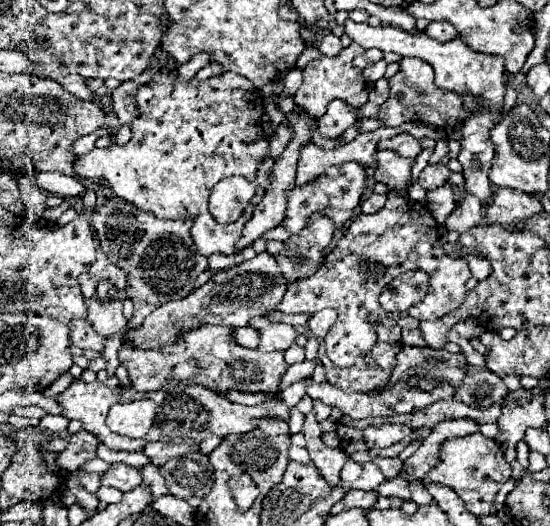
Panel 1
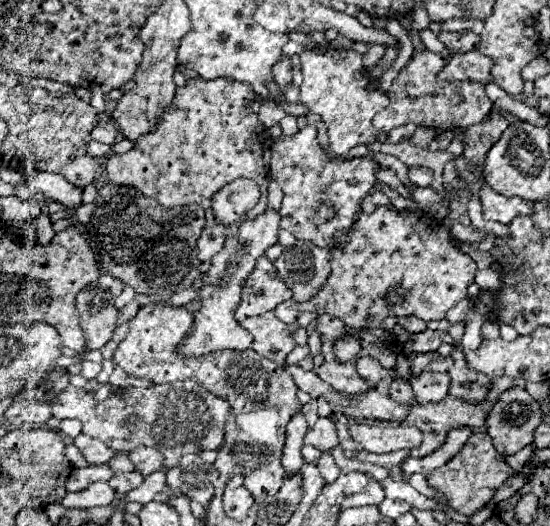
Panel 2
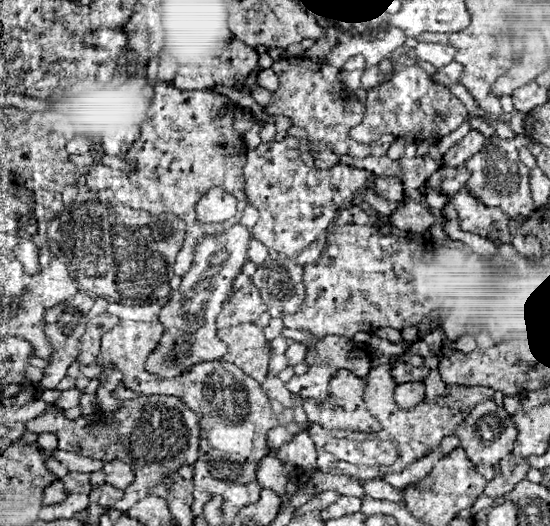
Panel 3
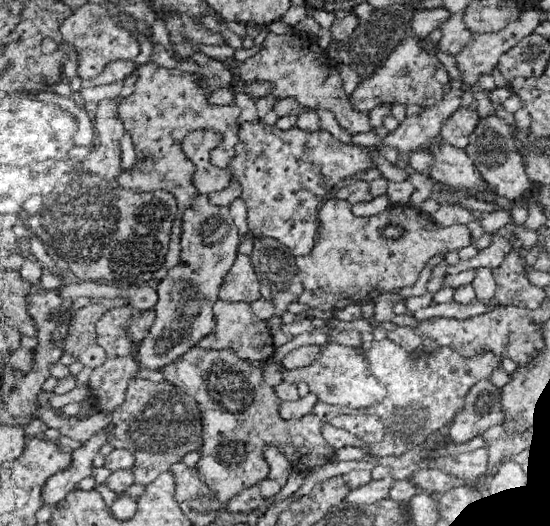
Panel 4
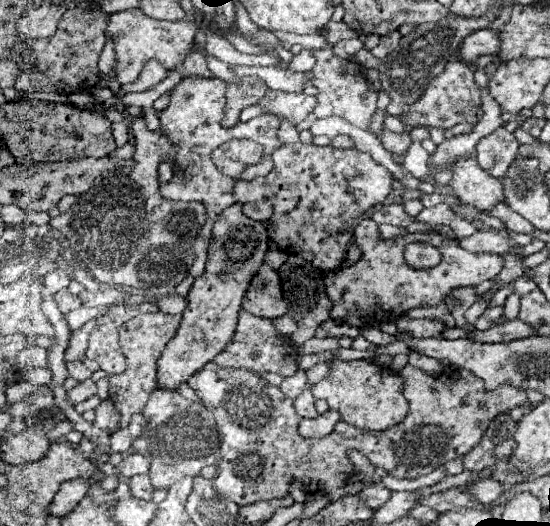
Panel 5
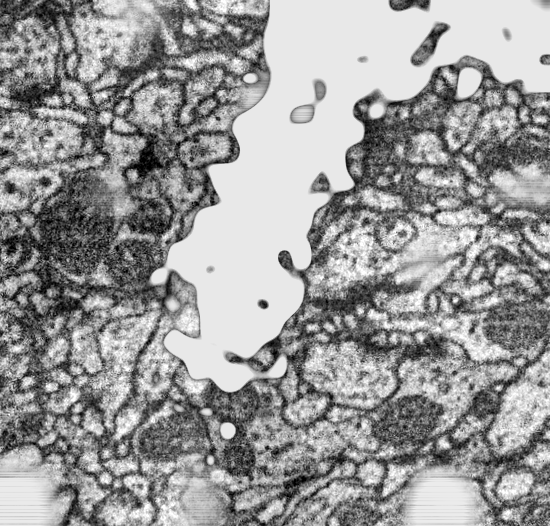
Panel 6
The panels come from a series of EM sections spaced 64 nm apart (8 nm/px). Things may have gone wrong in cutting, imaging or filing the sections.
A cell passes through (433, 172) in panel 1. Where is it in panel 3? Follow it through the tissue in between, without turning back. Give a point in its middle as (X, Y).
(296, 202)

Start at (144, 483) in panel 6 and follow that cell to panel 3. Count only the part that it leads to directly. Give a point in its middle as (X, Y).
(105, 495)

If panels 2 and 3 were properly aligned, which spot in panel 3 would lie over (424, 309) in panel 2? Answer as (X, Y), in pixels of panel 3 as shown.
(401, 320)

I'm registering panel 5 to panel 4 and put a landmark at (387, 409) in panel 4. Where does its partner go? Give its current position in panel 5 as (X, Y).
(407, 430)

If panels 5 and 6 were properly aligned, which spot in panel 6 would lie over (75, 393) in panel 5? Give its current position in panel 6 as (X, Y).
(60, 397)

